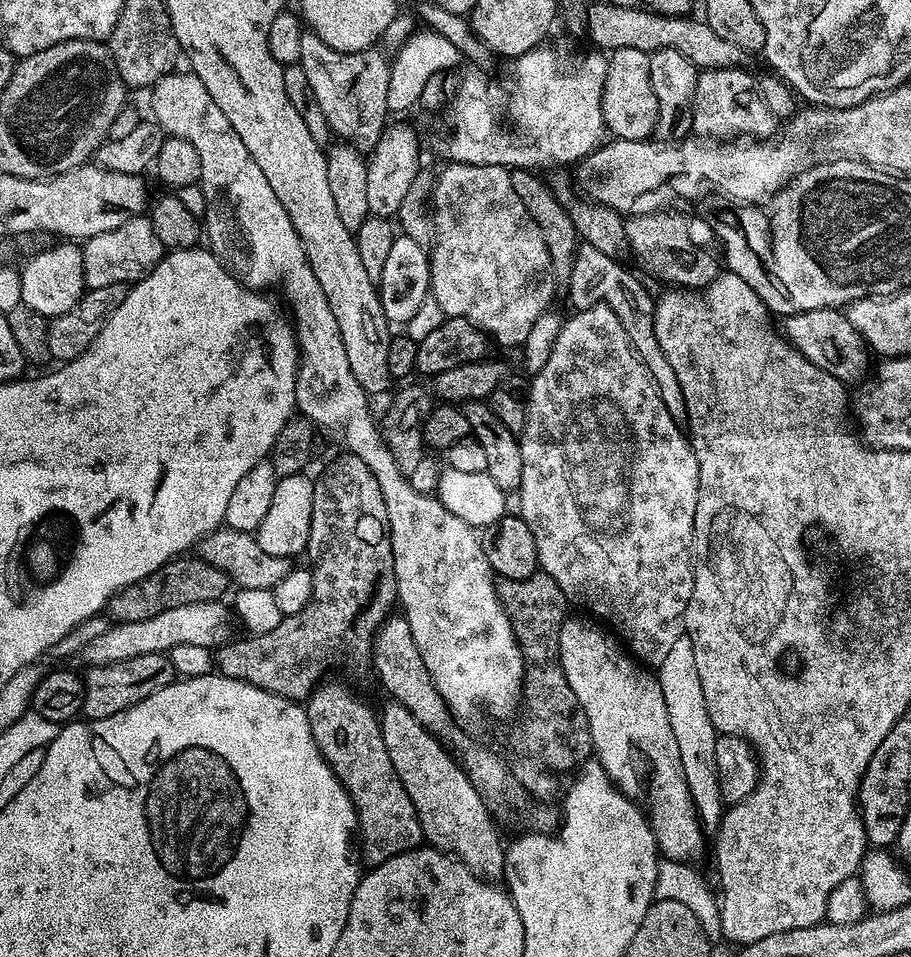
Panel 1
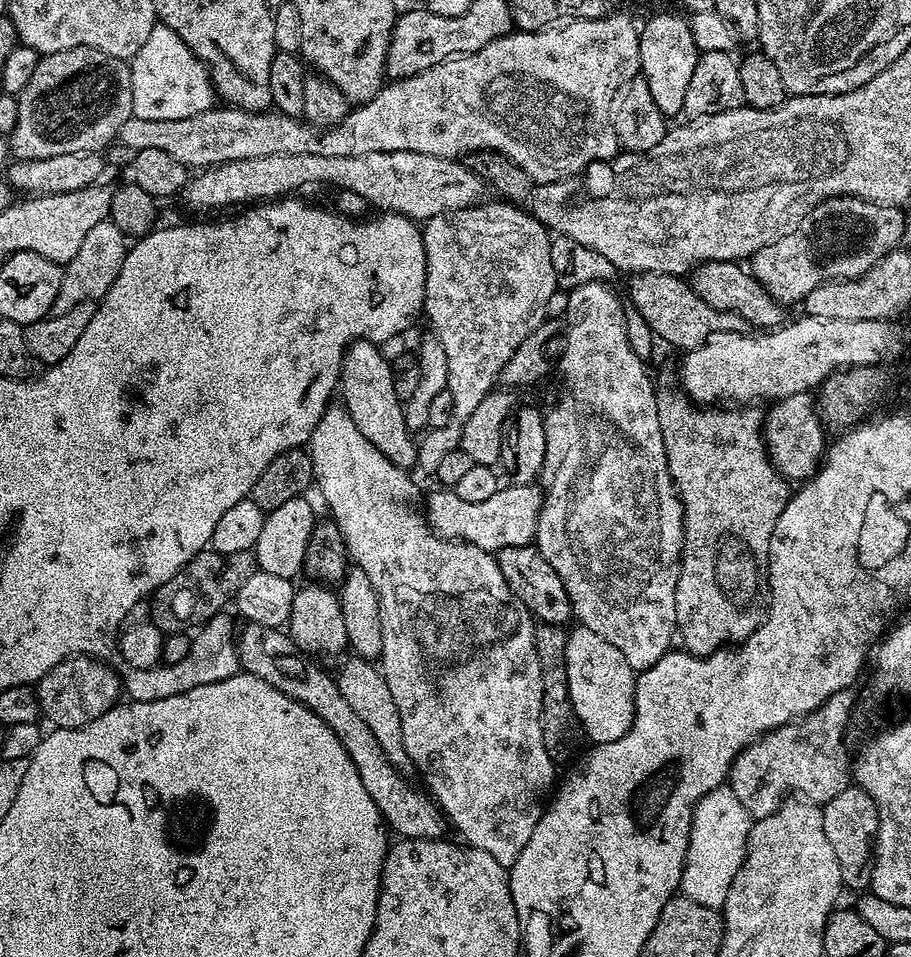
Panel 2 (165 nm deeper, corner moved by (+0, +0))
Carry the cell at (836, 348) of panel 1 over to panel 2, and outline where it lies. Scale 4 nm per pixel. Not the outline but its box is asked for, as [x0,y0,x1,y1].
[628,272,745,350]

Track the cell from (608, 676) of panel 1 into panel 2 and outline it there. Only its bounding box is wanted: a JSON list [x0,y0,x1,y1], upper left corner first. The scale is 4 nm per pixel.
[566,626,636,742]

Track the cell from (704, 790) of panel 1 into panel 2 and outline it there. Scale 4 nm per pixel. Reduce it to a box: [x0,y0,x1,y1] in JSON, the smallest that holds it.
[679,786,753,909]

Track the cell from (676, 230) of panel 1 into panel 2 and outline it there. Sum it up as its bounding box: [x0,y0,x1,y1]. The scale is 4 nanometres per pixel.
[690,260,785,330]

